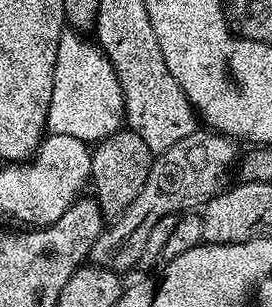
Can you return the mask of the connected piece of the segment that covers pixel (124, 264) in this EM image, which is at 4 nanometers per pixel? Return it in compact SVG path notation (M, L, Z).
M198 129L183 137L165 151L154 156L148 169L143 189L133 199L127 210L116 216L111 226L104 226L99 237L92 243L88 260L99 267L106 267L118 273L138 266L145 252L151 229L162 217L193 211L204 206L228 184L229 167L239 155L238 144L232 136L223 135L212 129Z

